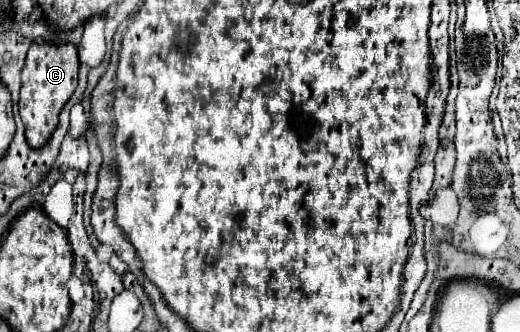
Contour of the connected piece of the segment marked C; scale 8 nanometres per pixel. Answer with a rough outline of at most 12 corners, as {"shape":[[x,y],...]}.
{"shape":[[31,45],[19,115],[41,149],[77,87],[75,45]]}

